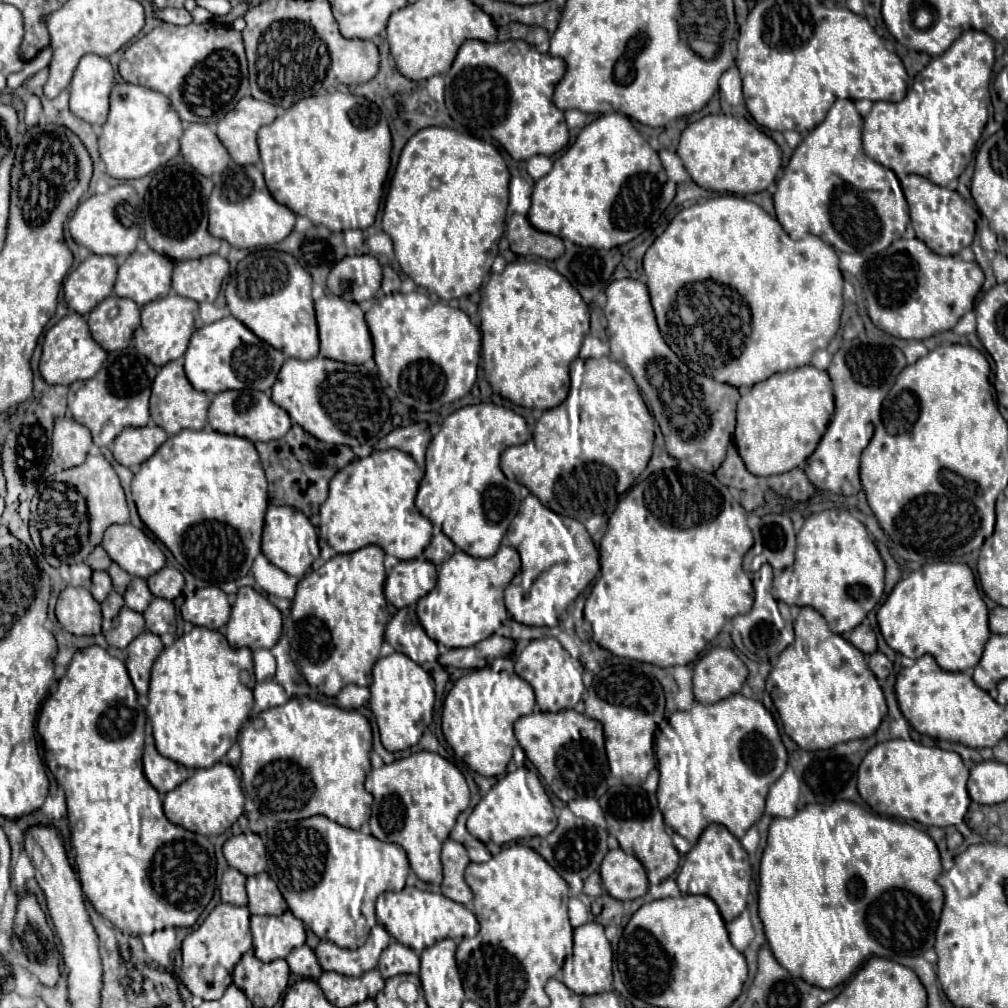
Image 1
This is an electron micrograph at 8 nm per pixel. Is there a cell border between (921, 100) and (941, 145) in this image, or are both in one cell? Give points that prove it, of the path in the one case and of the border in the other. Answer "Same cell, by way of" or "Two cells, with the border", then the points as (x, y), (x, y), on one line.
Same cell, by way of (933, 135)

